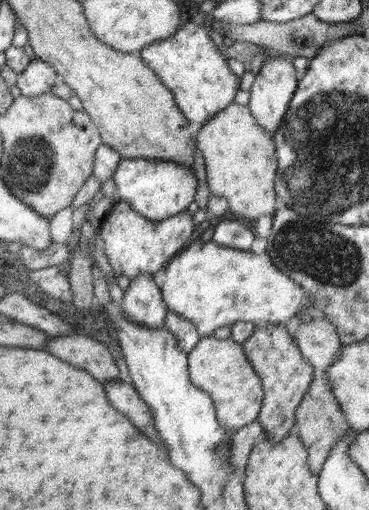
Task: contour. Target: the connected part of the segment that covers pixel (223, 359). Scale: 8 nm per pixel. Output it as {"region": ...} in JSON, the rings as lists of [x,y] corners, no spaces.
{"region":[[[201,337],[194,349],[187,353],[187,362],[192,385],[207,391],[212,398],[218,423],[235,430],[257,420],[264,397],[263,385],[241,344],[231,337]]]}

